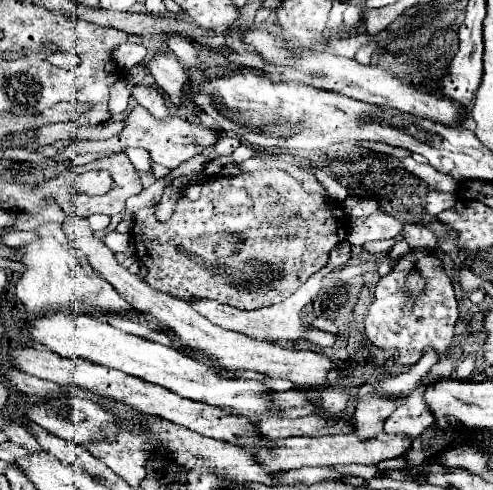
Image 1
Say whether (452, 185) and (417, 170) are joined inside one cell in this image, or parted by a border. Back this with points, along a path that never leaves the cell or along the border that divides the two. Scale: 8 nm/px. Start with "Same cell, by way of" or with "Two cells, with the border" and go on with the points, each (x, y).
Same cell, by way of (435, 177)

